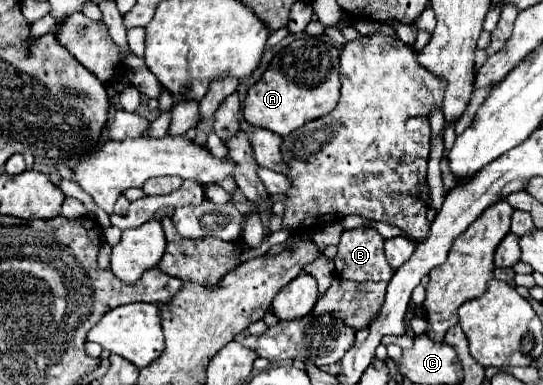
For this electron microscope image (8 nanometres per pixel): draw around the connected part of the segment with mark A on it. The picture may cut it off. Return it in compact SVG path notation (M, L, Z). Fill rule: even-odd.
M295 39L273 57L263 77L249 87L243 117L253 127L263 127L285 137L301 129L307 121L333 111L341 97L339 89L339 49L329 47L321 39Z

